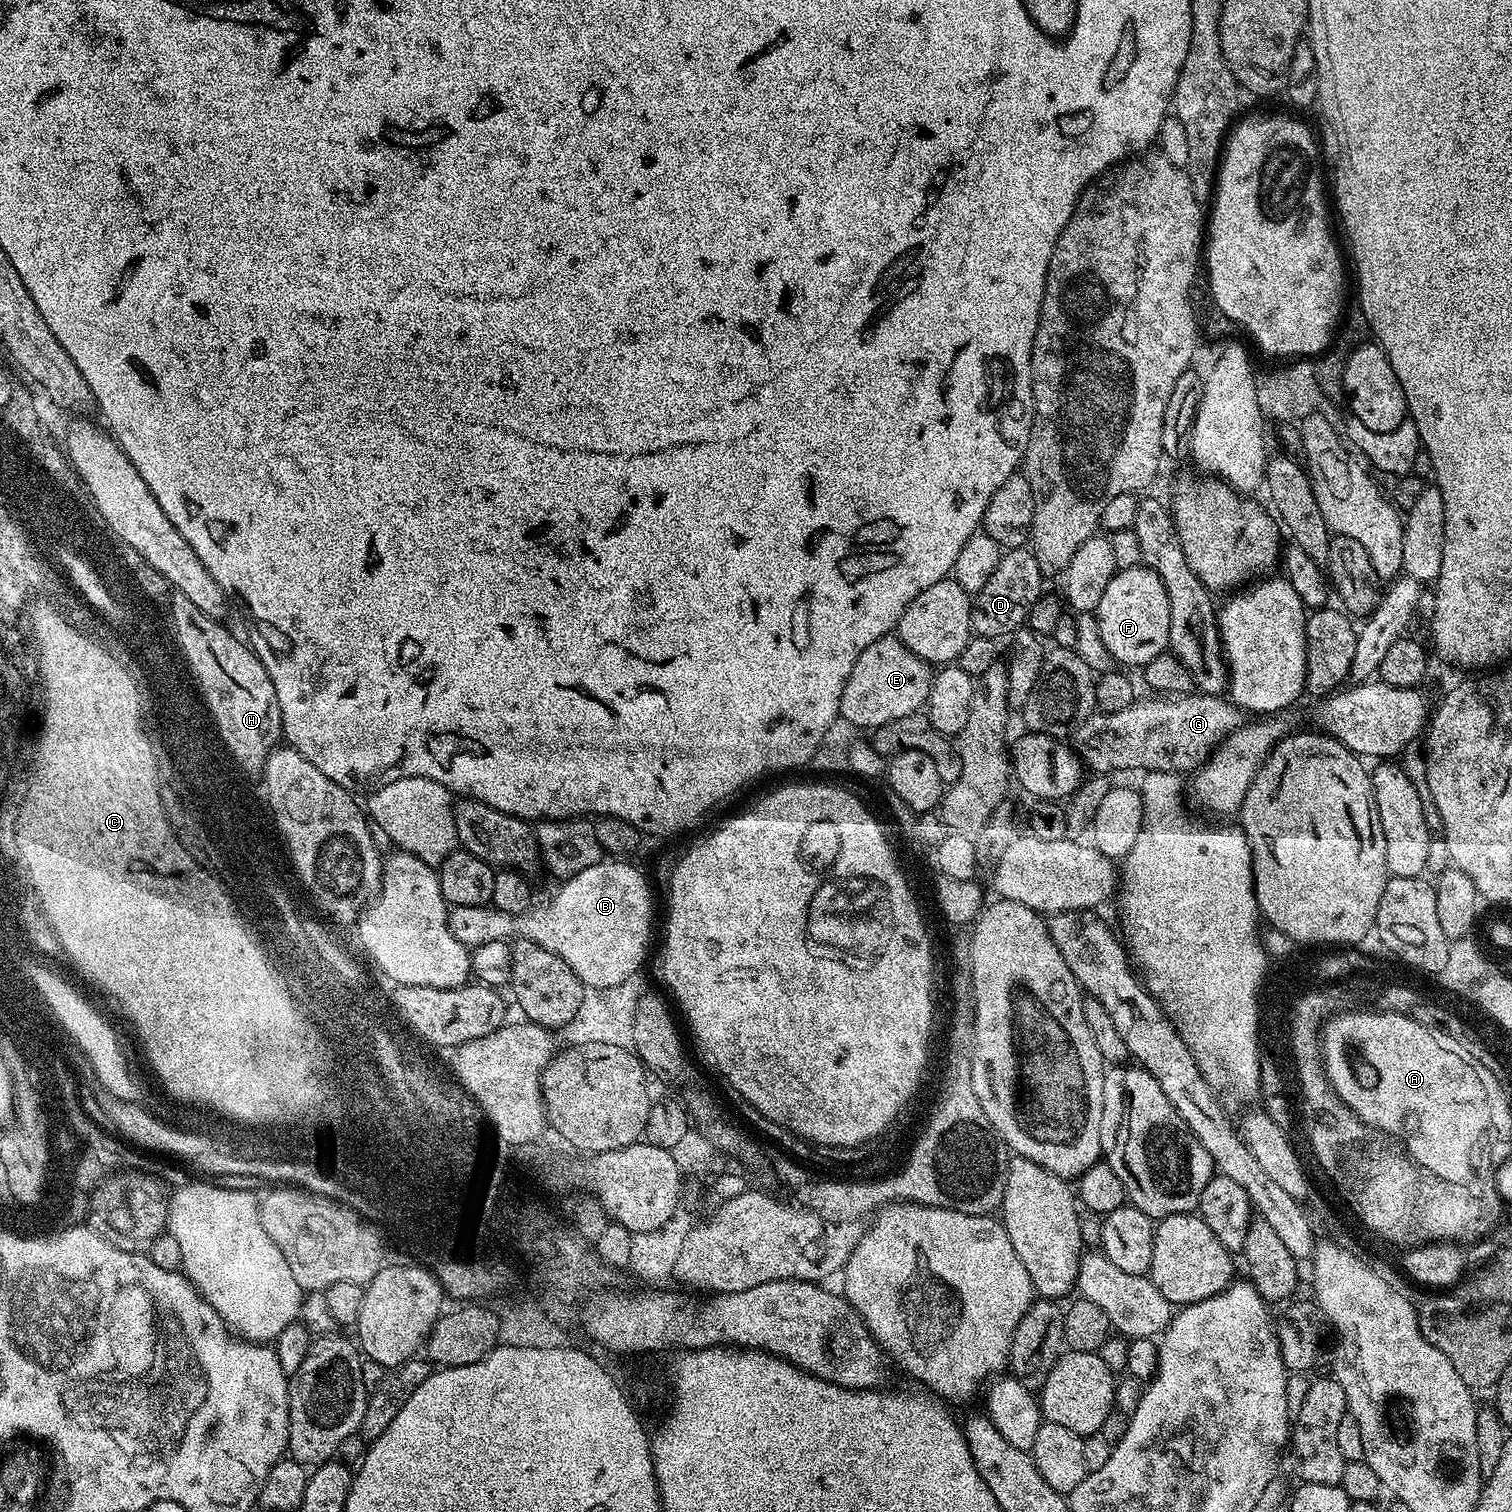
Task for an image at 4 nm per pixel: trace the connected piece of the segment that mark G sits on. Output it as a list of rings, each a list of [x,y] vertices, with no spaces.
[[[1191,692],[1185,696],[1182,695],[1163,695],[1156,694],[1149,695],[1150,698],[1141,700],[1141,698],[1132,701],[1122,712],[1114,713],[1101,713],[1100,712],[1100,748],[1114,748],[1114,764],[1119,764],[1122,770],[1129,770],[1134,768],[1142,770],[1141,772],[1181,772],[1185,775],[1191,776],[1196,770],[1203,767],[1208,767],[1212,752],[1217,744],[1220,744],[1230,733],[1236,731],[1243,725],[1244,714],[1235,704],[1229,699],[1221,696],[1206,695],[1204,693]]]

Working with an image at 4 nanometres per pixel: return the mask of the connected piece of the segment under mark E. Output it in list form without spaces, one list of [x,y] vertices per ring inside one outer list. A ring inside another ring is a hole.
[[[889,634],[871,643],[851,667],[850,676],[841,688],[838,714],[852,726],[878,730],[887,722],[921,711],[927,705],[933,667],[918,659],[909,645],[895,636]]]

